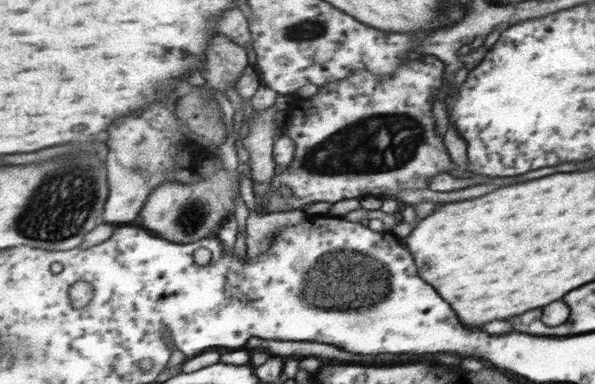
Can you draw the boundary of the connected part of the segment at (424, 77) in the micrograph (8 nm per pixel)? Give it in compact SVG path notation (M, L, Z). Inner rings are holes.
M437 56L423 57L401 66L395 76L381 78L369 71L355 73L348 79L330 82L320 87L319 93L310 97L313 110L293 112L289 118L289 130L284 134L291 137L298 146L295 160L288 169L274 178L274 190L258 204L265 212L283 212L290 209L305 210L316 201L331 204L347 200L360 199L359 196L395 196L407 188L429 188L433 178L445 174L453 166L453 158L445 146L445 138L437 132L437 118L433 112L433 104L441 86L445 84L445 62ZM282 186L290 186L294 190L291 198L280 192Z

